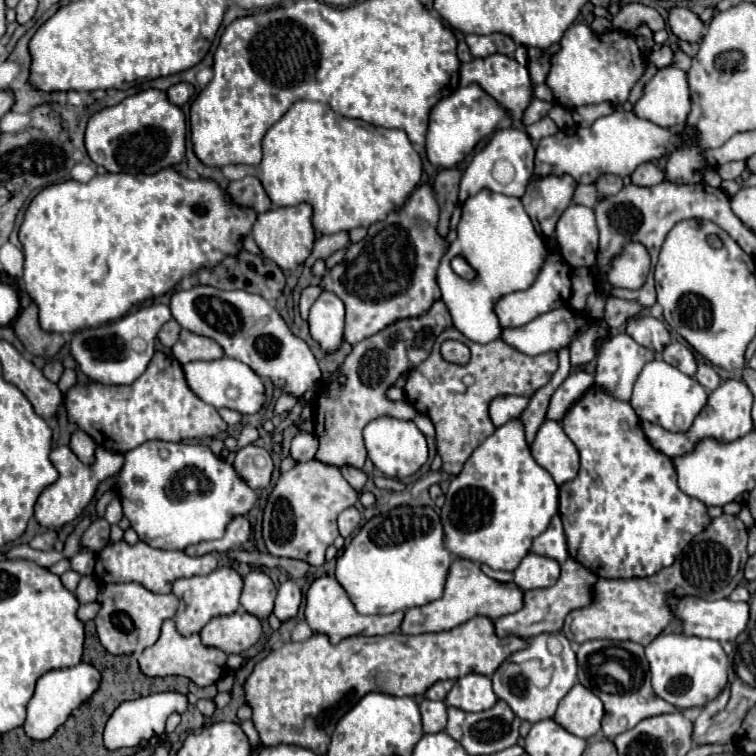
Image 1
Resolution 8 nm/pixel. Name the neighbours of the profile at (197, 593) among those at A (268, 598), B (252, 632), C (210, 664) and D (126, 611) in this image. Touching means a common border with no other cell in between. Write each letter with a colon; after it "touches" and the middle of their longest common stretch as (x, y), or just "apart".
A: touches (240, 594)
B: touches (217, 616)
C: touches (180, 632)
D: touches (178, 603)

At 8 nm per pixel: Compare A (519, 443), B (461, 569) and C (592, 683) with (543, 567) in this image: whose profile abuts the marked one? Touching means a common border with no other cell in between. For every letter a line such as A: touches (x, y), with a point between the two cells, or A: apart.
A: touches (521, 560)
B: touches (518, 586)
C: apart

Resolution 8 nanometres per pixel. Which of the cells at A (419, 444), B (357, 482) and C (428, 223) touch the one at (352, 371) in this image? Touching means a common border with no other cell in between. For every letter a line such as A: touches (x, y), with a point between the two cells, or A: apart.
A: touches (373, 420)
B: touches (351, 466)
C: touches (395, 322)

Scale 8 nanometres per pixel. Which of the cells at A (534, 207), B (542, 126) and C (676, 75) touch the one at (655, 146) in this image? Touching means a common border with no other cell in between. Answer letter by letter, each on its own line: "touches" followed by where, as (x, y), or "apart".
A: touches (558, 175)
B: touches (546, 136)
C: touches (655, 123)

